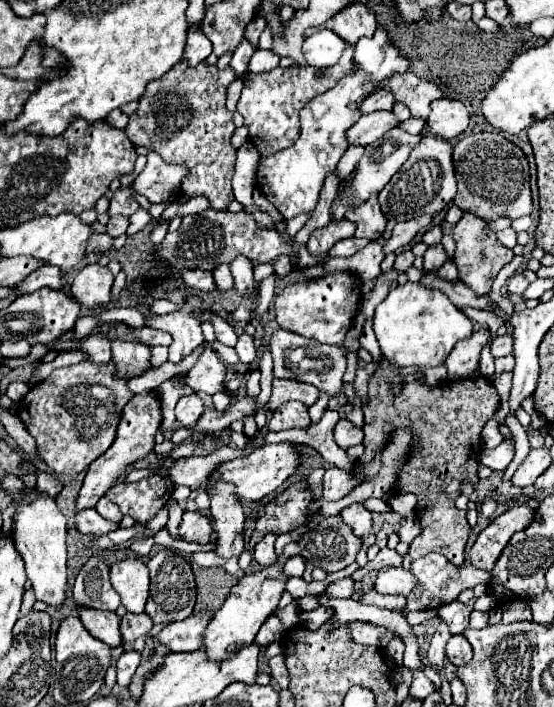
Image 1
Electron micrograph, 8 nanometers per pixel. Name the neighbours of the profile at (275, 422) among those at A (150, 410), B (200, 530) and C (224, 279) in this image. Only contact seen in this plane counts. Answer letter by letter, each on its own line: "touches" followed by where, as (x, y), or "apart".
A: apart
B: apart
C: apart

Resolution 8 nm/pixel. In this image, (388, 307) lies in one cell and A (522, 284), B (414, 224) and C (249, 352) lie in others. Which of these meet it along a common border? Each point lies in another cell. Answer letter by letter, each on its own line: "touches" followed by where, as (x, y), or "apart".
A: apart
B: apart
C: apart

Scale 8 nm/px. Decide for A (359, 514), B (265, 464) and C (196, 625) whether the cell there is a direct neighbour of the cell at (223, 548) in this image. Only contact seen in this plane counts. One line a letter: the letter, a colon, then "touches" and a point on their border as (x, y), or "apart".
A: apart
B: touches (233, 488)
C: apart

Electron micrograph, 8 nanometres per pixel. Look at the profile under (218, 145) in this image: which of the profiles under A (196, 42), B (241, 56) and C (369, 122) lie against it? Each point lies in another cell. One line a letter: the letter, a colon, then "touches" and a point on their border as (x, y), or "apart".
A: touches (191, 65)
B: touches (233, 71)
C: apart

